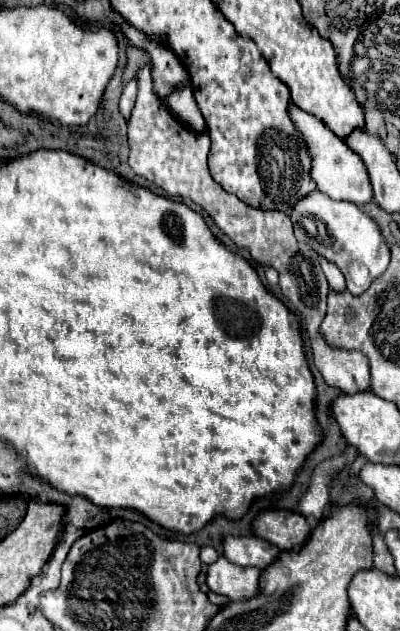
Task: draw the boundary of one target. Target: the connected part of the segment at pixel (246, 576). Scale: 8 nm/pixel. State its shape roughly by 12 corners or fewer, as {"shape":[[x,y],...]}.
{"shape":[[220,557],[208,567],[208,587],[230,601],[258,593],[260,569]]}

